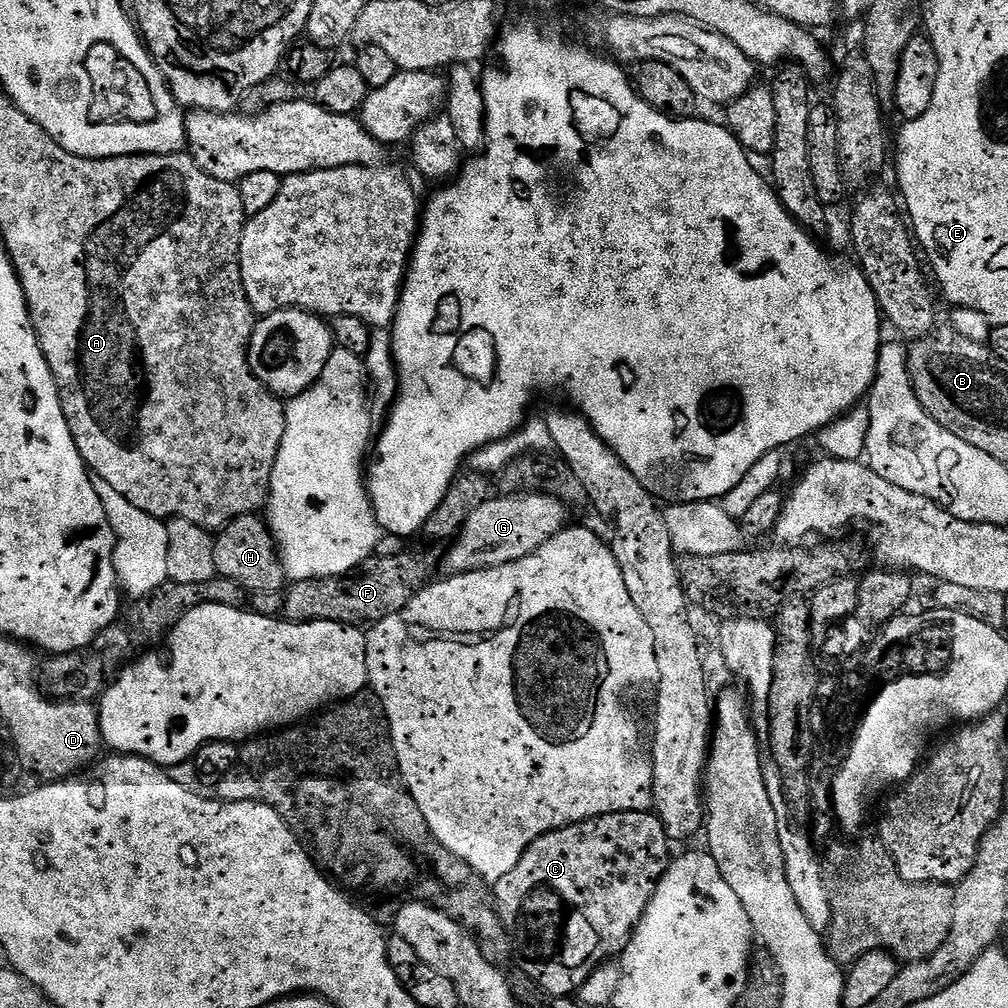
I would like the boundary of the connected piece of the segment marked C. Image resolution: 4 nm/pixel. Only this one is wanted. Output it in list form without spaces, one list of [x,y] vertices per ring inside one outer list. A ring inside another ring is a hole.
[[[655,811],[611,812],[556,828],[538,837],[522,854],[518,866],[494,886],[496,912],[509,932],[519,957],[518,966],[549,997],[568,998],[579,993],[586,978],[600,964],[623,953],[632,931],[640,925],[654,890],[670,863],[670,841]]]

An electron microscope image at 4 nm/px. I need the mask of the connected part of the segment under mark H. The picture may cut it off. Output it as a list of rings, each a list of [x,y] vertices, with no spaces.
[[[249,514],[234,518],[227,526],[215,533],[214,548],[217,573],[221,577],[233,580],[252,592],[280,592],[286,588],[284,563],[280,560],[278,541],[272,535],[267,519]]]

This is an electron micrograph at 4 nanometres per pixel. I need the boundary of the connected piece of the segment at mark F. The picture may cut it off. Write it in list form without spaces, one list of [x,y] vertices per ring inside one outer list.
[[[432,548],[426,549],[425,552],[380,555],[373,554],[369,560],[341,576],[295,581],[283,597],[285,598],[283,615],[294,624],[313,624],[325,620],[345,624],[347,628],[363,629],[364,624],[379,626],[382,618],[398,614],[398,610],[405,608],[422,589],[433,583],[437,575],[436,567],[439,564],[441,567],[442,564],[441,553],[439,556]]]

